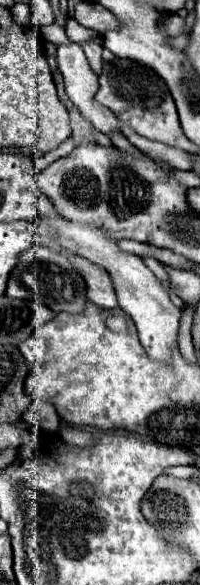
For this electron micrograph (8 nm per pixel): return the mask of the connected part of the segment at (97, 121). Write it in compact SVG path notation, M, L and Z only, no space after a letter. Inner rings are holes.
M74 42L60 44L56 58L58 70L64 78L66 94L70 102L80 110L80 114L104 134L118 130L118 118L110 110L106 110L106 106L94 100L98 92L98 76L92 72L82 46Z

